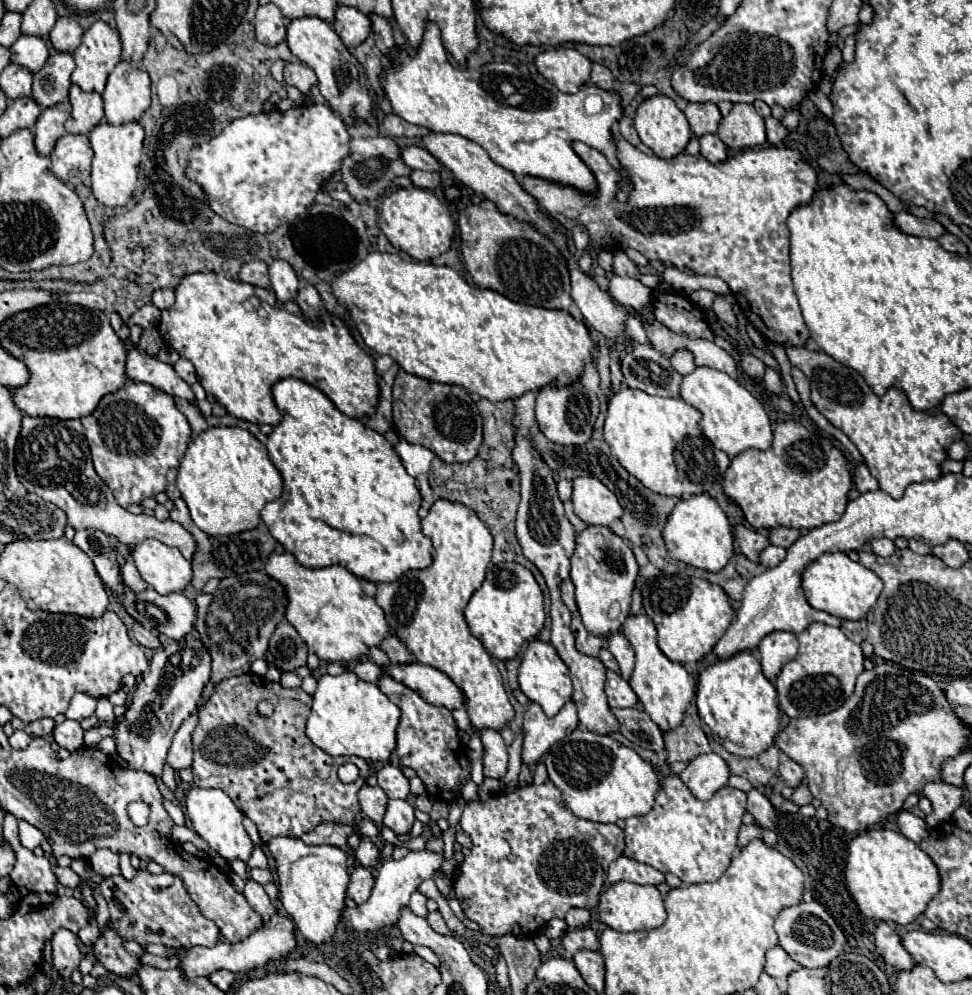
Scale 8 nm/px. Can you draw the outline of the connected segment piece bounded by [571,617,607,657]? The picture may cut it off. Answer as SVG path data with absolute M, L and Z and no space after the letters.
M573 617L571 621L571 631L575 635L575 647L577 651L581 651L583 655L591 655L591 657L597 657L599 655L599 649L607 647L607 637L595 637L593 633L587 633L587 629L583 627L581 619L579 617Z

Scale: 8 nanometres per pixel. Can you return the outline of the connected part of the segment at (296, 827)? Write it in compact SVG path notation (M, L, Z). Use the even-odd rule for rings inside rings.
M253 673L225 679L221 685L217 685L207 705L199 711L199 723L193 731L193 785L223 789L231 797L231 801L257 825L263 843L269 843L273 837L279 835L301 837L323 821L353 823L357 813L361 811L357 791L369 777L367 761L363 761L361 757L335 759L317 745L313 745L311 739L305 735L305 721L309 717L309 711L311 695L307 695L301 687L287 689L281 683L265 681L263 677ZM261 699L269 701L275 707L275 713L271 717L259 715L257 703ZM349 761L359 767L359 779L355 783L341 783L337 779L337 767Z

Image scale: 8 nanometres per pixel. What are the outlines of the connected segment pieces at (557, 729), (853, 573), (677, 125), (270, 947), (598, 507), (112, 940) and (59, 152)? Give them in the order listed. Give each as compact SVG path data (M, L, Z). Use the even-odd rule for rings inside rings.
M569 701L555 717L547 717L543 709L535 703L529 703L525 711L525 723L523 723L523 761L535 763L539 757L557 741L573 733L579 725L575 703Z
M823 553L819 559L811 561L803 573L801 573L801 589L805 593L805 599L811 607L827 611L839 619L863 619L869 609L877 603L877 597L883 589L883 581L863 567L861 563L855 563L847 557L847 553Z
M661 93L639 103L633 127L639 133L639 139L651 147L657 157L675 157L683 153L691 139L687 117L673 99Z
M275 913L269 919L269 923L263 923L261 929L257 929L255 933L251 933L249 937L245 937L239 943L221 941L215 947L191 947L183 955L179 967L187 977L197 977L197 975L207 977L217 969L229 969L229 971L239 973L239 971L249 971L249 969L255 969L255 967L263 967L263 965L267 965L269 961L275 961L275 959L283 959L289 953L293 953L295 949L297 949L297 939L295 939L293 921L289 917L285 917L285 915Z
M595 477L573 479L571 501L575 515L589 525L611 525L623 515L623 507L619 505L615 493L611 493Z
M111 923L105 925L103 935L95 941L93 953L95 953L95 961L103 963L107 971L111 971L115 975L121 975L121 977L129 977L129 979L133 979L137 975L139 959L137 957L133 959L125 951L121 937L119 937L119 933L115 933Z
M63 135L51 151L51 171L65 185L87 183L93 151L87 135Z

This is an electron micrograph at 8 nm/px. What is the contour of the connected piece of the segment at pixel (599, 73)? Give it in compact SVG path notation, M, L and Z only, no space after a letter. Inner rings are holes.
M593 63L593 71L591 71L591 83L601 87L601 89L613 89L617 79L613 77L613 73L605 67L605 65L599 65L599 63Z

